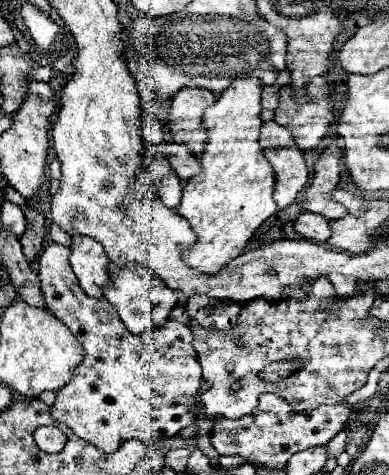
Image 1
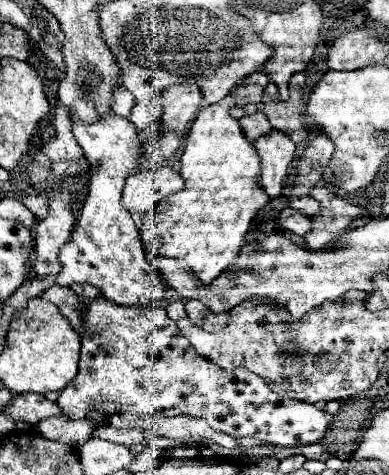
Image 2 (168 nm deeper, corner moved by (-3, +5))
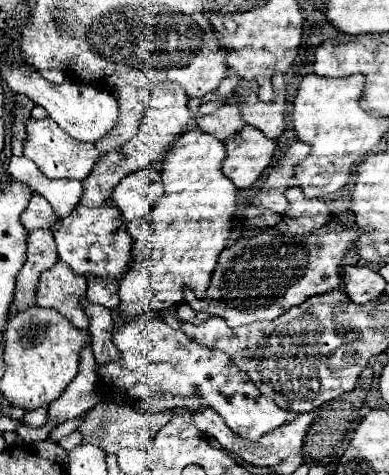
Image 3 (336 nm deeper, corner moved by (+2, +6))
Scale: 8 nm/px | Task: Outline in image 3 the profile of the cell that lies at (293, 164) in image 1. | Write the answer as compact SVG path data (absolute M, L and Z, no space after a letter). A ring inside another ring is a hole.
M243 125L243 129L235 133L235 137L229 137L225 141L225 177L229 177L239 189L255 183L271 163L275 147L277 143L273 139L267 139L259 129Z

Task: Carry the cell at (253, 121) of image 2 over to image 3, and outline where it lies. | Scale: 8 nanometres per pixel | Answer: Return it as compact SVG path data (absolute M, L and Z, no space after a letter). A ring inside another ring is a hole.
M225 103L225 105L223 105L221 109L217 109L215 113L197 117L197 119L195 119L195 125L197 125L201 131L211 133L211 135L217 137L219 141L225 141L227 137L235 135L237 129L241 129L245 123L243 123L243 119L241 119L239 107Z

